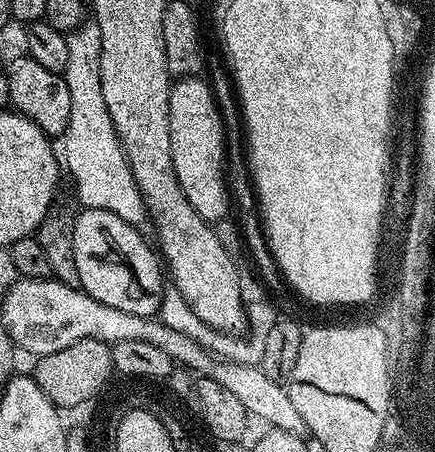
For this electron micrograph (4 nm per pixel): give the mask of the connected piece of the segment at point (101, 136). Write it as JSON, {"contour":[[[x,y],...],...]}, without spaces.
{"contour":[[[94,20],[84,21],[83,25],[67,34],[67,43],[69,64],[65,64],[62,75],[69,88],[69,124],[61,136],[61,158],[65,163],[66,173],[68,170],[75,181],[75,194],[80,202],[78,205],[89,210],[113,212],[113,216],[121,216],[121,220],[132,224],[140,224],[139,222],[143,221],[146,223],[149,218],[147,205],[143,203],[141,192],[133,180],[133,172],[113,128],[113,120],[109,118],[105,96],[101,94],[101,28],[97,28]]]}

